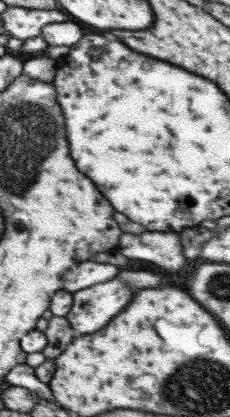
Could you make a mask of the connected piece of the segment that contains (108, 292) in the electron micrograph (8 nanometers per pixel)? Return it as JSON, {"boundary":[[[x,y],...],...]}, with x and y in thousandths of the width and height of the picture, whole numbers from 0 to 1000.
{"boundary":[[[517,671],[317,700],[317,734],[283,763],[335,801],[396,801],[448,787],[526,743],[578,700],[578,691],[535,686]]]}

